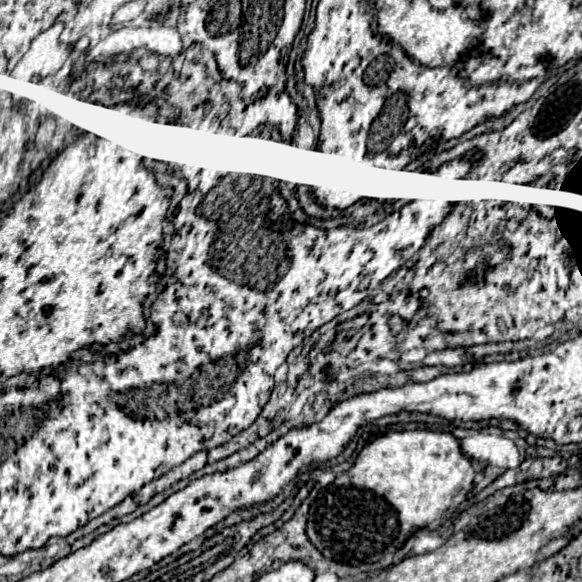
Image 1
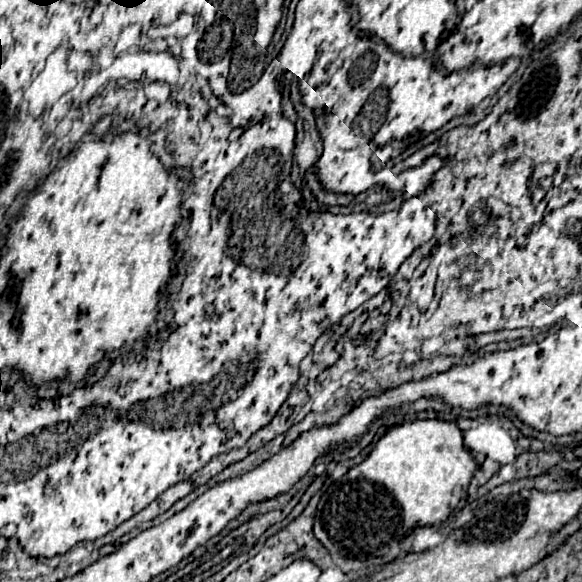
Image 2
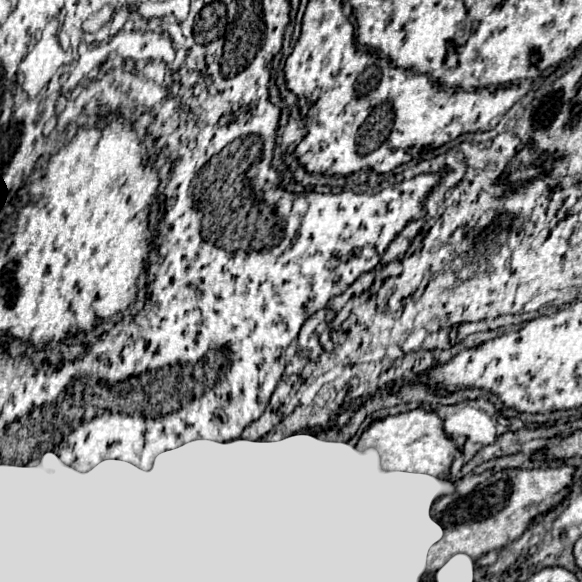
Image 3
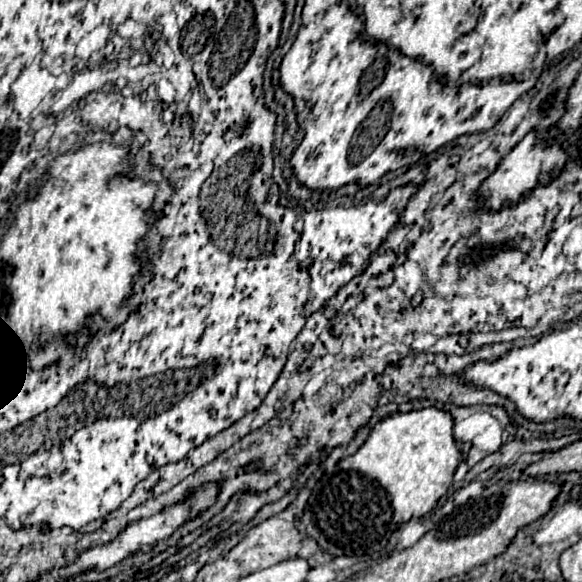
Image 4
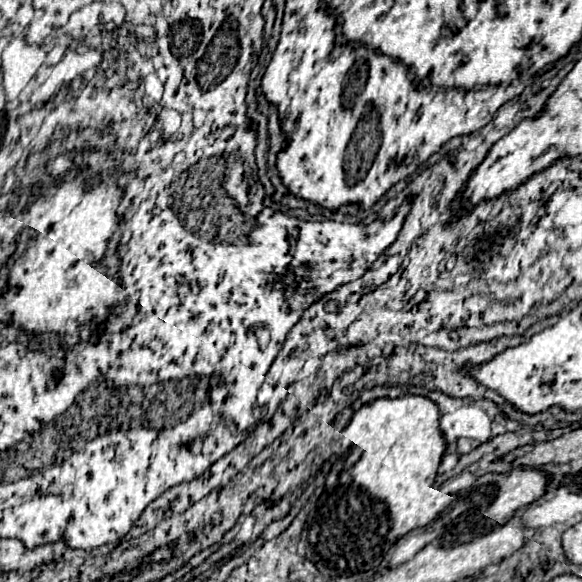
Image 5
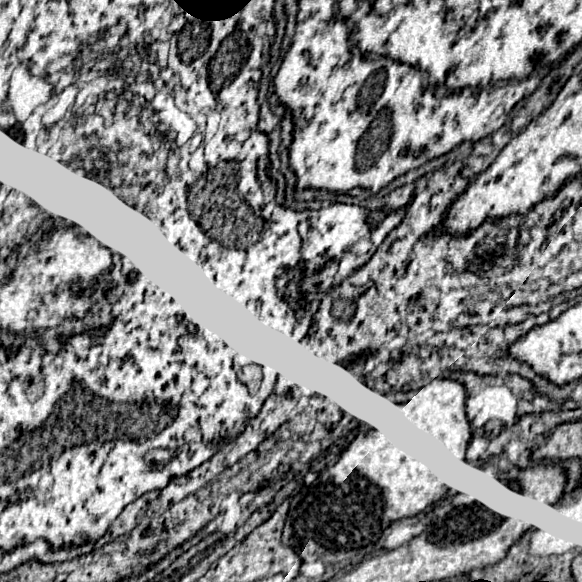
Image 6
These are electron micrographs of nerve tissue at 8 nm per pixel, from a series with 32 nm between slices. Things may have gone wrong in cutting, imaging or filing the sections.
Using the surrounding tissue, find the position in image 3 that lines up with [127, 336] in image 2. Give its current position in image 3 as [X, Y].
[116, 314]

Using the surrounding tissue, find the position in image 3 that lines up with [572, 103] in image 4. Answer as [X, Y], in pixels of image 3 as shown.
[571, 111]

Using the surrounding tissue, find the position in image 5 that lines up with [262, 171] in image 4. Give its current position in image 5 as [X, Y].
[246, 169]

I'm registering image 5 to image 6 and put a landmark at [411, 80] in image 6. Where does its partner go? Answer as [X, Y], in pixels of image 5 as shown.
[394, 77]

